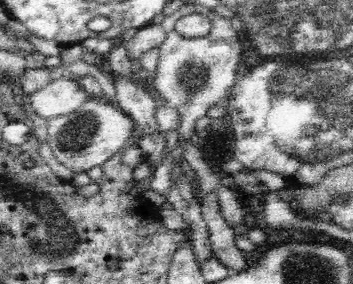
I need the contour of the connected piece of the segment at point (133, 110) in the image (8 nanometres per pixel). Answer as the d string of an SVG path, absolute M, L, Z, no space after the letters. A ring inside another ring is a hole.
M111 76L116 87L116 99L114 104L117 105L138 127L142 127L145 131L155 131L157 124L153 118L153 107L157 104L157 99L151 98L149 94L138 90L138 87L128 83L128 81L120 81Z

